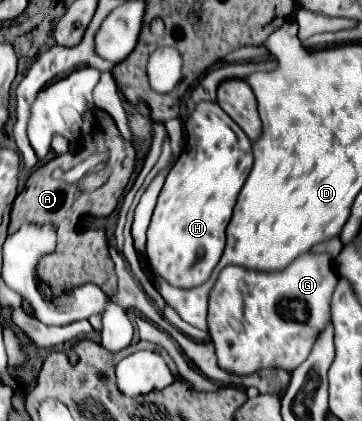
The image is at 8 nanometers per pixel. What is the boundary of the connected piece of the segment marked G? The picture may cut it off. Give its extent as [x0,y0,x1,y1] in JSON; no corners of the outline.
[208,254,338,374]

